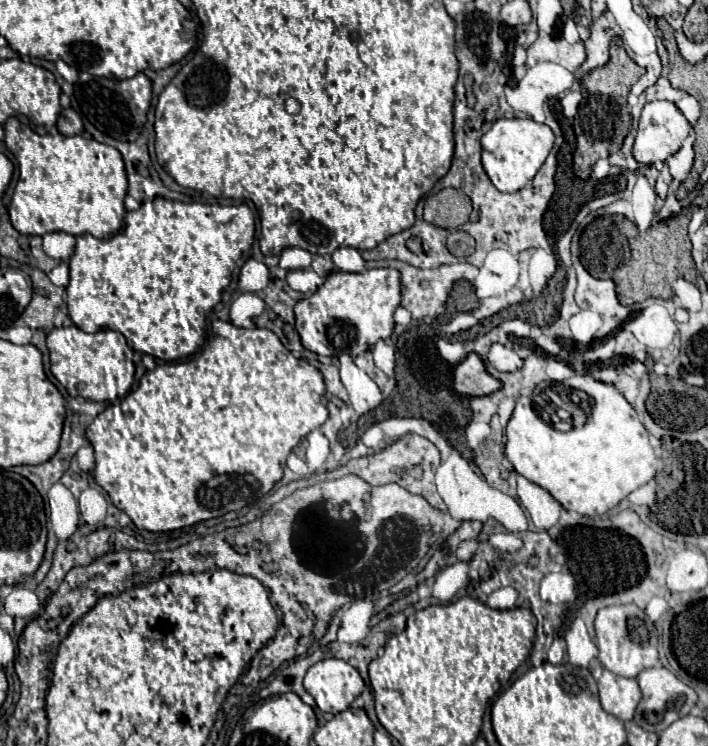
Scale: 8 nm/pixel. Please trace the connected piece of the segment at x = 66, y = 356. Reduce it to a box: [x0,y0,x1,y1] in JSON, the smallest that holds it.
[46,326,134,402]

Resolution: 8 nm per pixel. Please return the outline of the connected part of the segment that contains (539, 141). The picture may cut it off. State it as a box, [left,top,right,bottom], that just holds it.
[482,118,554,192]

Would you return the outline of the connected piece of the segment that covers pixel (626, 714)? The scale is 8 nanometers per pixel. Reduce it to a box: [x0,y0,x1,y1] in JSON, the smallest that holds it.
[598,670,642,722]

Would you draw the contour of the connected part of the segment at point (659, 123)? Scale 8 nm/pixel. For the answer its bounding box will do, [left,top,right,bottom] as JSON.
[634,102,690,164]

